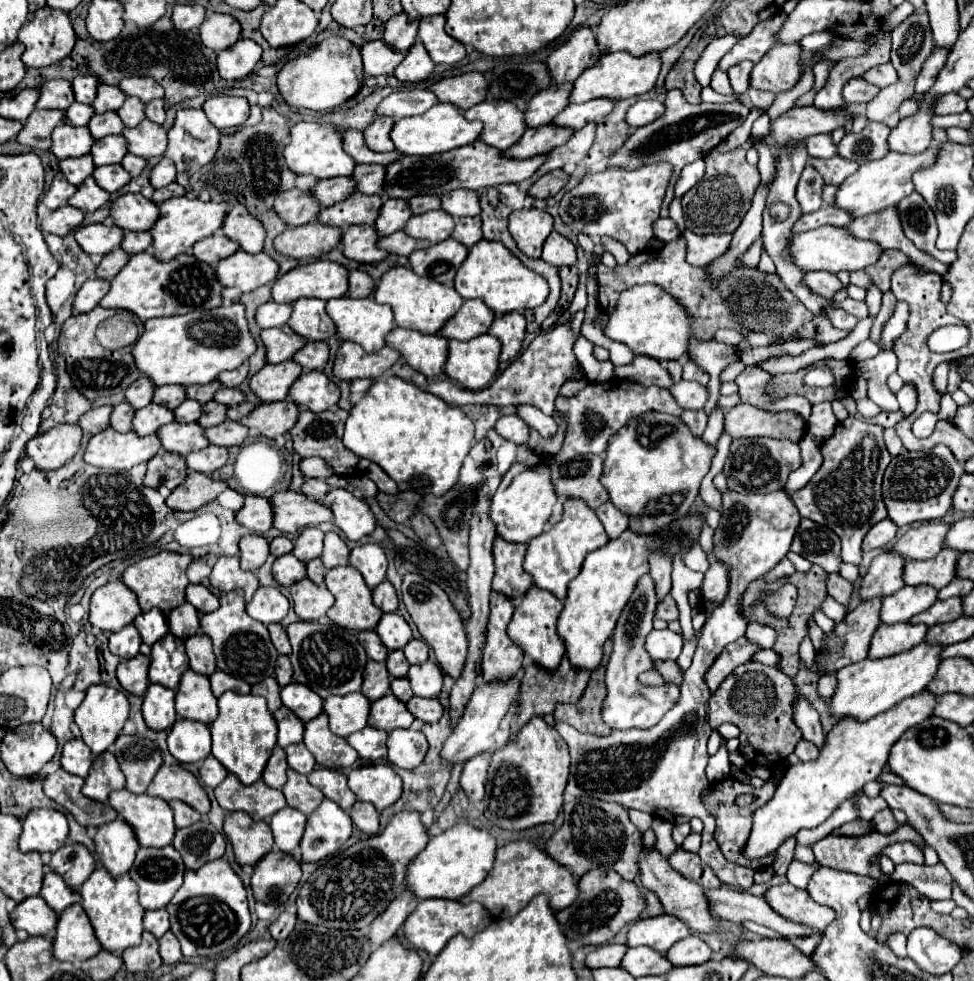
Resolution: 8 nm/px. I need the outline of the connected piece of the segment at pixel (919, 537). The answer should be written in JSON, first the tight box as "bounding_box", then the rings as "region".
{"bounding_box":[889,522,949,562],"region":[[[945,522],[921,524],[917,528],[907,530],[889,548],[889,552],[901,556],[905,562],[935,558],[943,548],[943,538],[945,538],[947,530],[949,530],[949,524],[945,524]]]}

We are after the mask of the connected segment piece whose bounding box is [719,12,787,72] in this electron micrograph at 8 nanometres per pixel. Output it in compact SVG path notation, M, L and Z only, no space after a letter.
M779 12L777 16L771 16L769 20L757 24L753 28L753 32L745 38L741 38L719 62L719 68L723 72L727 72L731 66L743 62L743 60L753 60L753 62L759 62L761 56L765 56L765 52L777 44L775 40L775 34L779 32L783 20L785 20L785 12Z

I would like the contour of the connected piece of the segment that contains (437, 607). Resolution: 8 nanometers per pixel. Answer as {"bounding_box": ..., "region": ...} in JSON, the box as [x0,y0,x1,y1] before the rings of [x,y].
{"bounding_box":[401,574,467,680],"region":[[[405,574],[401,590],[403,590],[403,604],[411,620],[415,622],[417,630],[421,632],[423,640],[427,640],[427,644],[433,648],[441,670],[457,680],[463,672],[467,658],[467,636],[459,612],[453,608],[449,596],[435,582],[425,580],[421,574]]]}

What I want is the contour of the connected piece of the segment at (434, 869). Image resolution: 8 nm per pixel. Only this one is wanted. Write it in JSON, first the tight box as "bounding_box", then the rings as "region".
{"bounding_box":[405,824,497,900],"region":[[[455,824],[443,834],[429,840],[429,844],[409,862],[405,884],[419,900],[427,898],[445,898],[459,900],[477,884],[481,884],[487,872],[493,868],[497,842],[487,830],[479,830],[471,824]]]}

